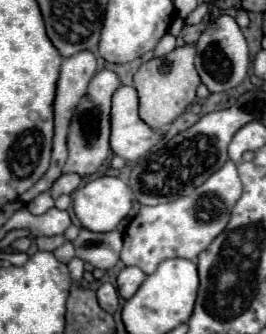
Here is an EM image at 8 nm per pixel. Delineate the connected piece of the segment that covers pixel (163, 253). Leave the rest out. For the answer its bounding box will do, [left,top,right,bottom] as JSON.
[122,160,242,274]

